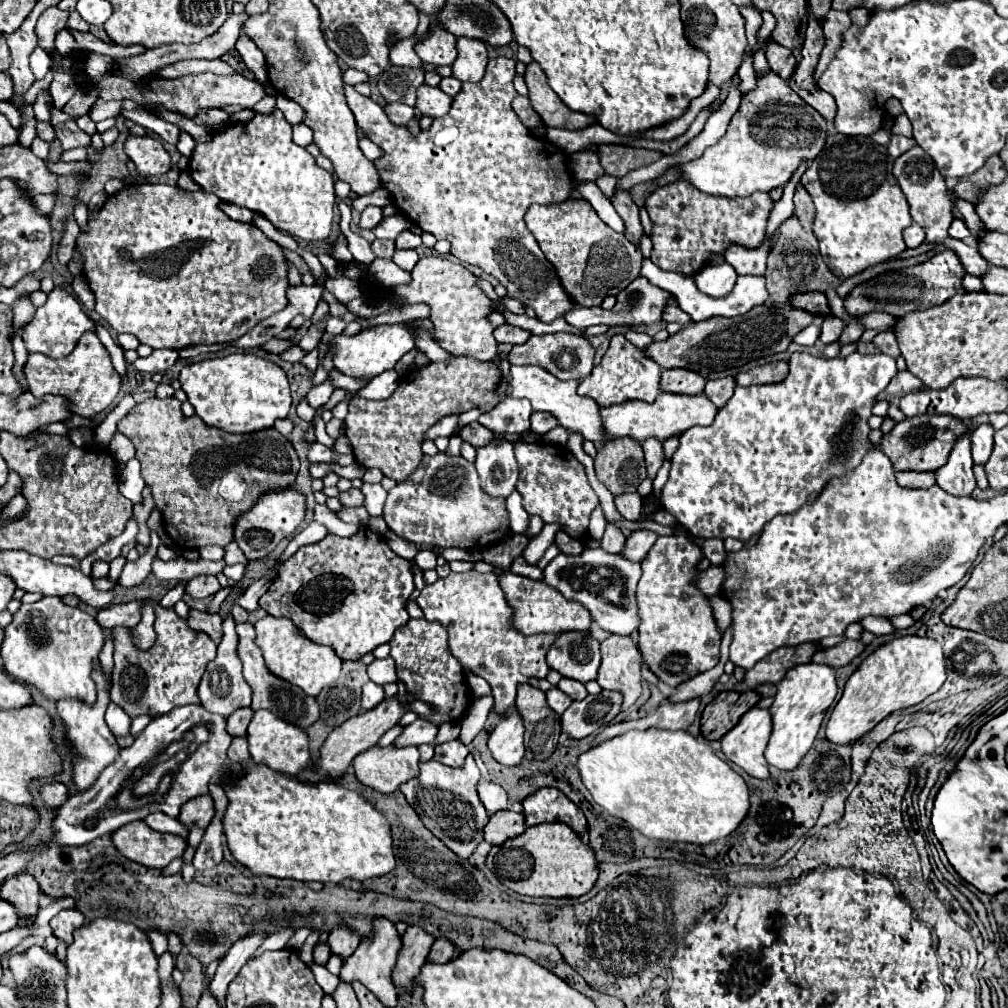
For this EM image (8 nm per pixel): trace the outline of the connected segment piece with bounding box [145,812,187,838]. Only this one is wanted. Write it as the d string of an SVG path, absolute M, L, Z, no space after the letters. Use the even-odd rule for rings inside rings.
M153 812L151 816L145 818L145 822L157 832L169 832L169 834L177 834L177 836L187 838L187 828L183 824L179 824L177 818L171 818L171 816L163 814L163 812Z

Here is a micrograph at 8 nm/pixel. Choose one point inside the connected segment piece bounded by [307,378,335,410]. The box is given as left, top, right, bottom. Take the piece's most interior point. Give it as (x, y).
(318, 395)

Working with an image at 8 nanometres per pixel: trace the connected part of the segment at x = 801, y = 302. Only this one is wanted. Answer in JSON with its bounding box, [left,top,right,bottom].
[789,292,831,318]

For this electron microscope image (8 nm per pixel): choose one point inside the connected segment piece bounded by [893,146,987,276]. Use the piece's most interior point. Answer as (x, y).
(931, 207)

